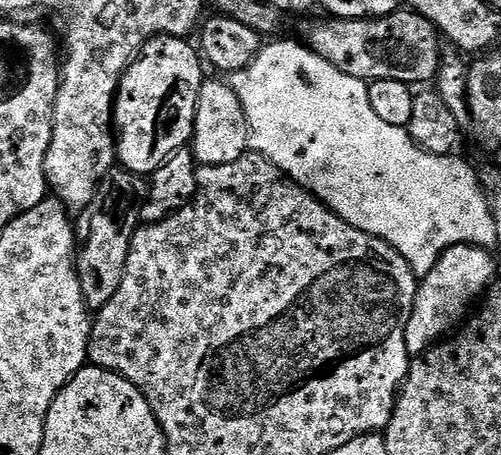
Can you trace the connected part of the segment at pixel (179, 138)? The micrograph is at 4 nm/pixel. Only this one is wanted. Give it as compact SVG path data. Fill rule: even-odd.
M152 37L122 75L112 123L119 164L131 173L152 174L193 132L196 98L206 74L197 46L190 42L182 37ZM175 97L177 105L172 102Z

